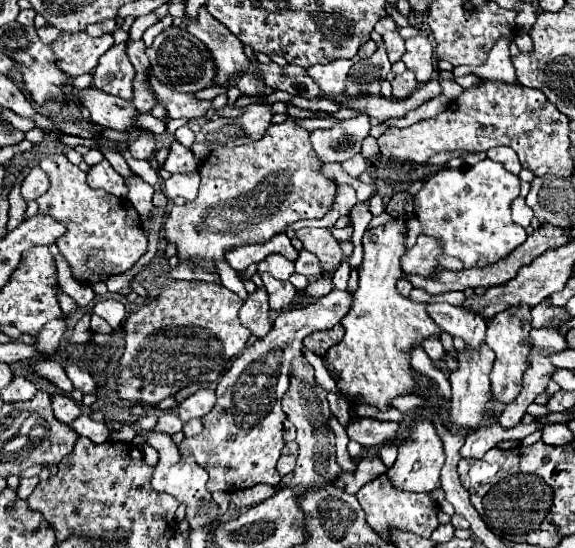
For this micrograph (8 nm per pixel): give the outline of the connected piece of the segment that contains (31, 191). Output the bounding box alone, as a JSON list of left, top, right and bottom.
[22,168,48,200]

